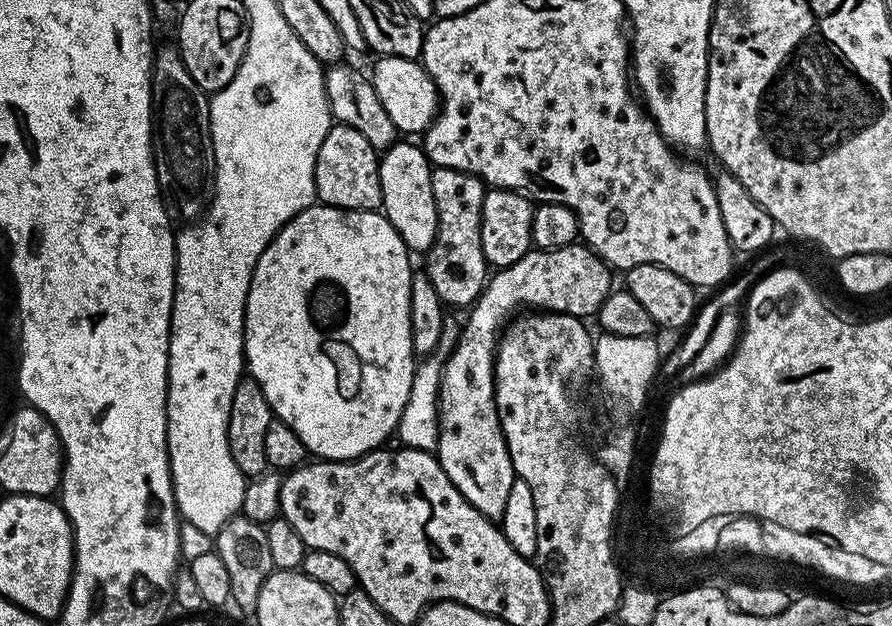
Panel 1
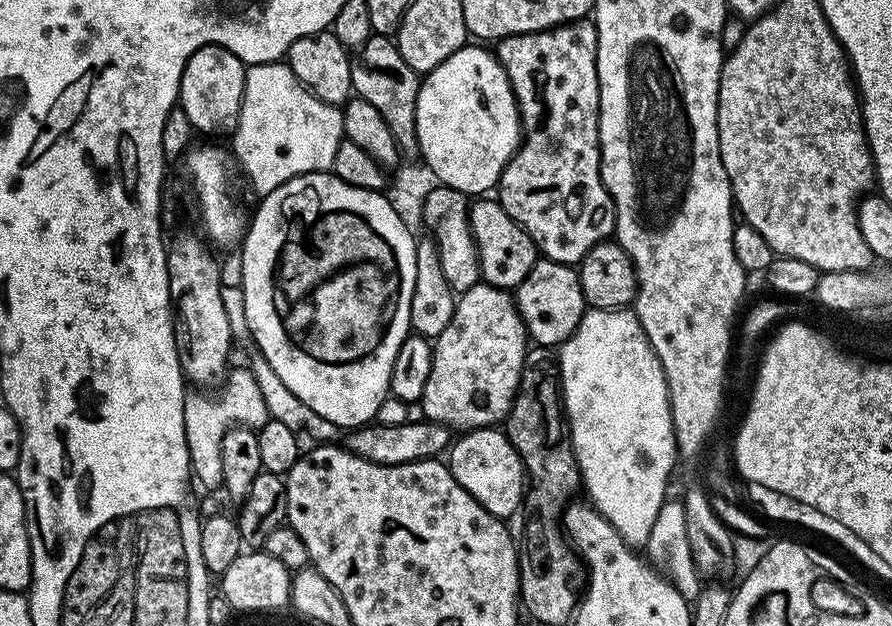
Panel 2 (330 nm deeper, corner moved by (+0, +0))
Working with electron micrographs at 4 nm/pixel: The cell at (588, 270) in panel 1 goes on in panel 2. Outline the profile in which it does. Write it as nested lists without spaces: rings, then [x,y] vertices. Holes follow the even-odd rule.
[[[481,282],[459,293],[450,326],[446,326],[446,330],[434,340],[430,378],[426,378],[424,392],[418,401],[424,407],[425,417],[436,424],[445,424],[450,430],[460,428],[461,433],[499,425],[512,409],[529,347],[530,337],[511,291]]]

